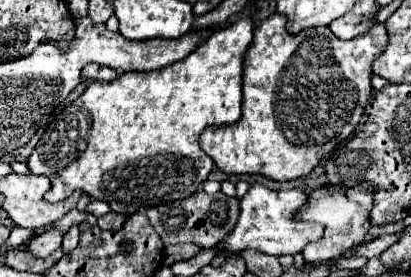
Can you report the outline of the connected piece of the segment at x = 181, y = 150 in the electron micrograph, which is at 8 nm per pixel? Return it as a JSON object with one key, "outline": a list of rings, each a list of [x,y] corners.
{"outline":[[[238,20],[232,26],[228,26],[226,30],[214,30],[210,34],[210,38],[200,48],[196,48],[196,52],[192,52],[184,60],[178,60],[176,64],[170,64],[170,66],[164,66],[164,68],[158,68],[158,70],[150,70],[150,72],[124,72],[114,82],[92,82],[80,98],[76,98],[70,106],[66,106],[62,110],[60,120],[54,122],[52,126],[48,126],[48,130],[42,134],[34,152],[28,158],[30,174],[46,176],[52,184],[52,188],[48,190],[48,194],[44,198],[52,198],[52,202],[58,202],[58,200],[68,198],[74,190],[82,190],[94,200],[108,202],[112,212],[130,216],[130,214],[136,214],[136,212],[146,212],[152,206],[160,206],[162,202],[174,202],[174,200],[182,200],[182,198],[188,198],[190,194],[194,194],[198,190],[198,186],[208,178],[210,170],[214,168],[212,158],[208,154],[204,154],[202,148],[198,146],[200,132],[206,126],[212,126],[212,124],[234,124],[242,116],[242,60],[244,60],[244,52],[248,50],[252,38],[254,38],[252,22],[250,20]]]}

